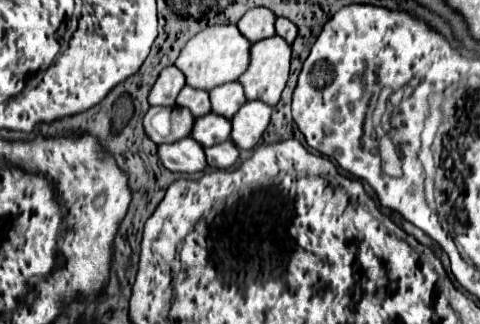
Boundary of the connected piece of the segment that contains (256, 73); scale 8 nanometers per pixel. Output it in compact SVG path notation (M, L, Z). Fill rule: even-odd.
M272 36L272 38L266 38L266 40L252 44L250 46L250 66L238 78L238 82L244 88L246 100L260 100L268 106L274 106L280 100L280 94L286 86L288 70L290 70L290 46L282 38Z

